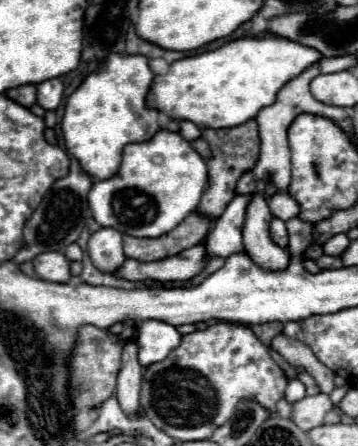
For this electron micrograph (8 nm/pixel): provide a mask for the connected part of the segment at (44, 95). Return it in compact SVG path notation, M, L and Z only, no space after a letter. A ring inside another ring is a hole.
M48 79L48 81L42 81L36 85L38 105L46 111L54 111L60 105L62 93L64 93L64 87L62 87L60 79Z

